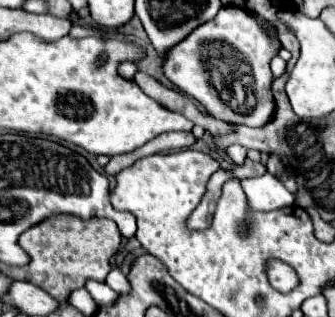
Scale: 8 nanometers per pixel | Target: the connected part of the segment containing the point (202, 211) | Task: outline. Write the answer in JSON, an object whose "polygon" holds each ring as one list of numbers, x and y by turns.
{"polygon":[[219,169,217,173,211,175,209,183,207,183,207,191,201,199,201,203,197,205,197,209,191,213,191,217,187,219,187,225,189,229,207,229,211,225,211,215,214,213,217,201,221,197,221,189,223,189,223,183,227,183,229,179,235,179,235,175,227,169]]}

